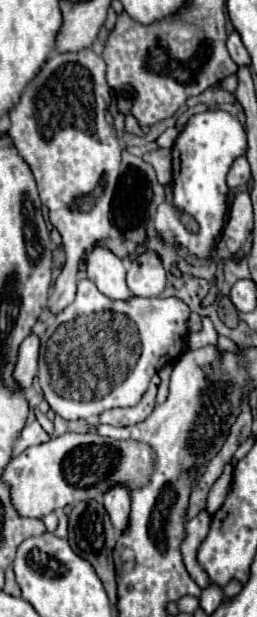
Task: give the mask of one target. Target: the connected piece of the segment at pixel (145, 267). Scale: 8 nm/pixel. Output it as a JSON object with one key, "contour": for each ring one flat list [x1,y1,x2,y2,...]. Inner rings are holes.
{"contour":[[144,253,130,265,128,289,134,297,158,297,166,285,166,273,156,253]]}

